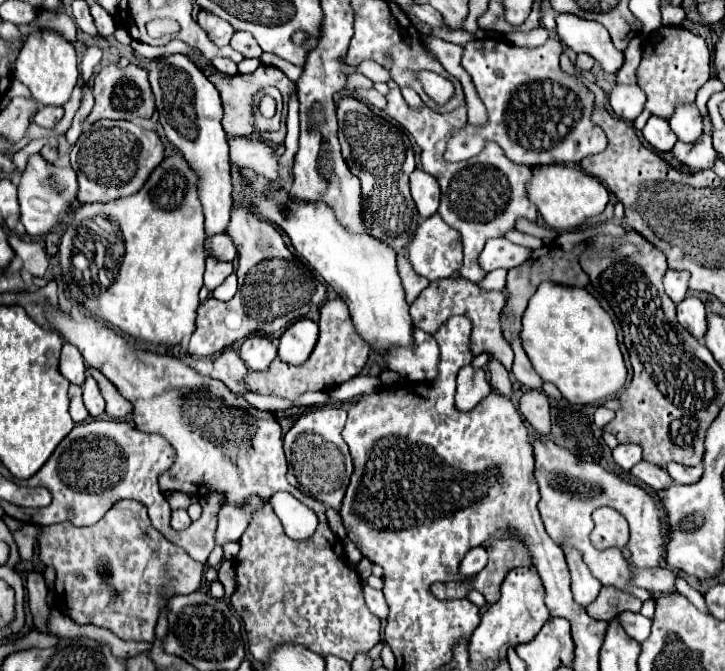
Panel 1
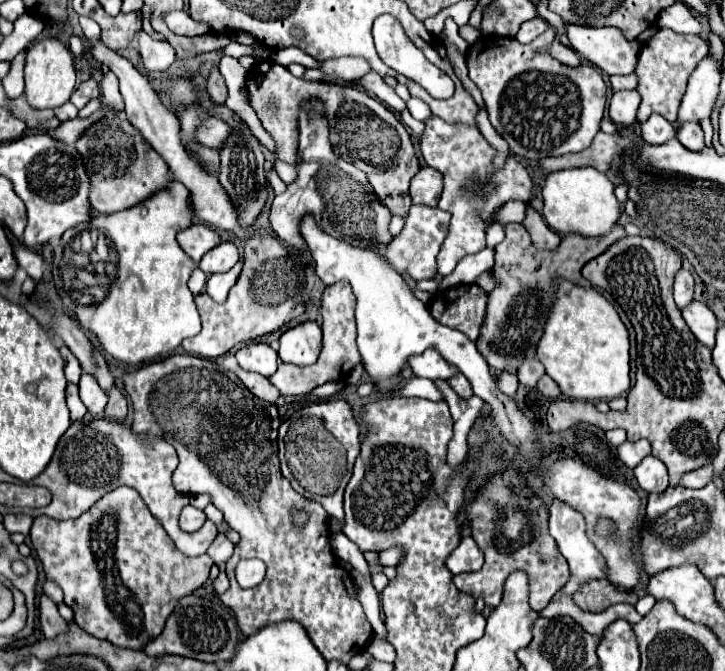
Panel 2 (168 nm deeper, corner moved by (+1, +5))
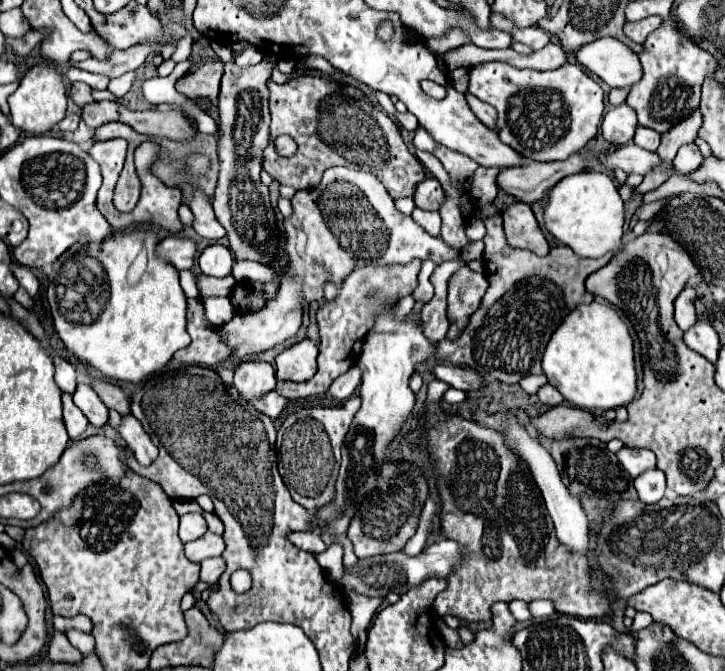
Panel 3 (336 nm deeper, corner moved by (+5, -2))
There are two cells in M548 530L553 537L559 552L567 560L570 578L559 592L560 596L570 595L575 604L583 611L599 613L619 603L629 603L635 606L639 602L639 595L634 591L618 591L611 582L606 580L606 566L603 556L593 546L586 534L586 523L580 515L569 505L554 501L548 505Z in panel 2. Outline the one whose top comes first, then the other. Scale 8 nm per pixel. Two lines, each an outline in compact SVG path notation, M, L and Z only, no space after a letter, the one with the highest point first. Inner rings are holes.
M554 501L548 505L548 530L553 537L559 552L567 560L570 578L567 584L559 592L560 596L573 596L580 587L592 580L606 579L606 566L603 556L593 546L586 534L586 523L583 515L580 515L569 505Z
M606 579L592 580L582 585L572 596L575 604L583 611L599 613L619 603L629 603L635 606L639 602L639 595L634 591L618 591Z

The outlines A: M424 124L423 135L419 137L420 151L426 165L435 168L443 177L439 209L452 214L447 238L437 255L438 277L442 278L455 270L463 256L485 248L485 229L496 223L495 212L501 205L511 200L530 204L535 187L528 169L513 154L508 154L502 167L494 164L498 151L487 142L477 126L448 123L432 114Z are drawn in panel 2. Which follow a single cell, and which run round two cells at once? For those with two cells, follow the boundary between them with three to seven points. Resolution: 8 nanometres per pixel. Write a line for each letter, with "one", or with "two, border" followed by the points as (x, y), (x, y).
A: one

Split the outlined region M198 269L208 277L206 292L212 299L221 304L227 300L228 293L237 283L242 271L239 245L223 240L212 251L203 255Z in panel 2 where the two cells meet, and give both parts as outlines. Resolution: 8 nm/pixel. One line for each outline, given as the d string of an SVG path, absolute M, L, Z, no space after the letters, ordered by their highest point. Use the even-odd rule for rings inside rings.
M223 240L215 249L203 255L198 263L198 269L201 269L201 272L209 277L216 273L225 273L240 261L239 245L229 240Z
M240 261L225 273L210 275L206 283L207 294L219 304L226 301L231 288L237 283L241 271L242 262Z

